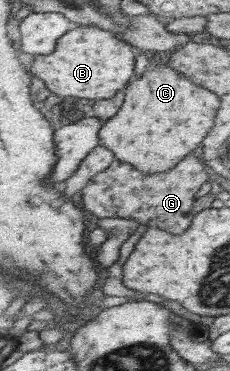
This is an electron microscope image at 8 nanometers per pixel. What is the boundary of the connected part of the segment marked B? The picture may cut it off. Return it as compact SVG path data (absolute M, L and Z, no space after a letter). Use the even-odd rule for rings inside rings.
M93 25L75 26L57 44L53 54L34 55L30 73L59 96L109 100L135 77L137 49L131 43L117 40L113 32Z

